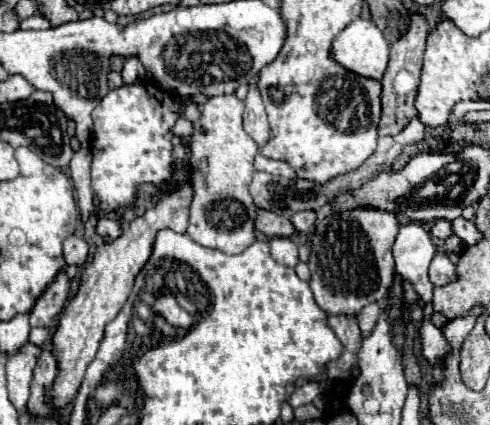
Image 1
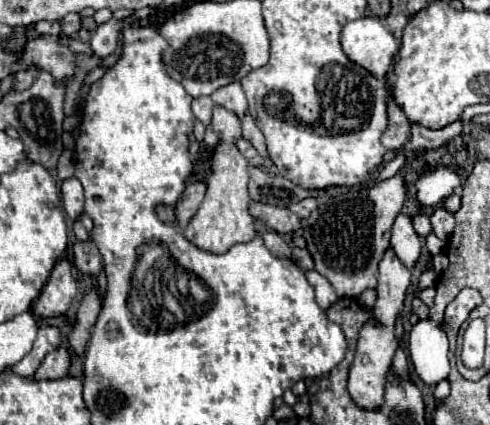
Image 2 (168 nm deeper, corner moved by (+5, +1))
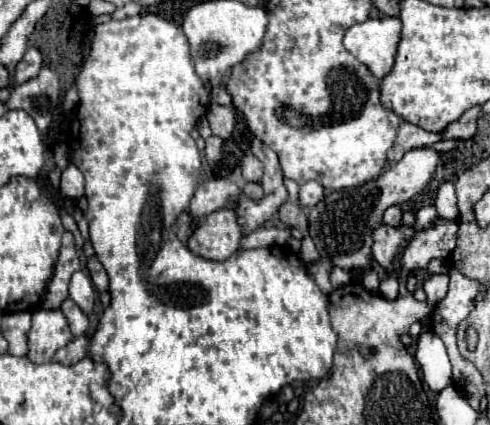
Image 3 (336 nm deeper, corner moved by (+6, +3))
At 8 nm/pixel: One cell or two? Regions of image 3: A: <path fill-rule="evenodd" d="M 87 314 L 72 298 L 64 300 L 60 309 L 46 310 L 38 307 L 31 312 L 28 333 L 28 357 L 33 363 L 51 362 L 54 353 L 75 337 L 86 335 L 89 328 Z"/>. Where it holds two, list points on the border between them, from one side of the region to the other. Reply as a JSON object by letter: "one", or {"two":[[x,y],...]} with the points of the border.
{"A":{"two":[[60,309],[67,323],[73,337]]}}

